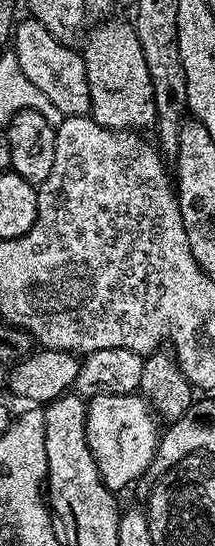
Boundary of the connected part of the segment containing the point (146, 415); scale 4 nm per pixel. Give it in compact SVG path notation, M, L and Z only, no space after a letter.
M137 393L95 397L88 400L85 412L87 445L95 457L101 480L109 491L120 493L128 483L135 482L144 471L148 472L153 466L159 440L155 412L149 402Z

